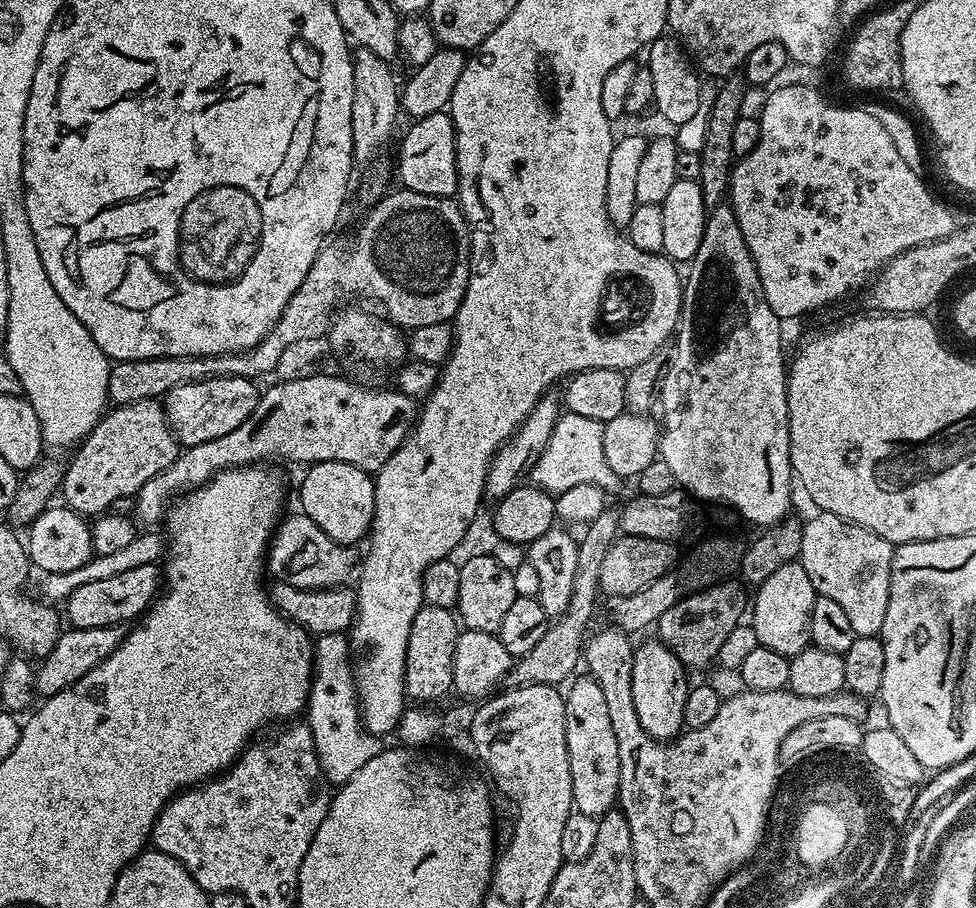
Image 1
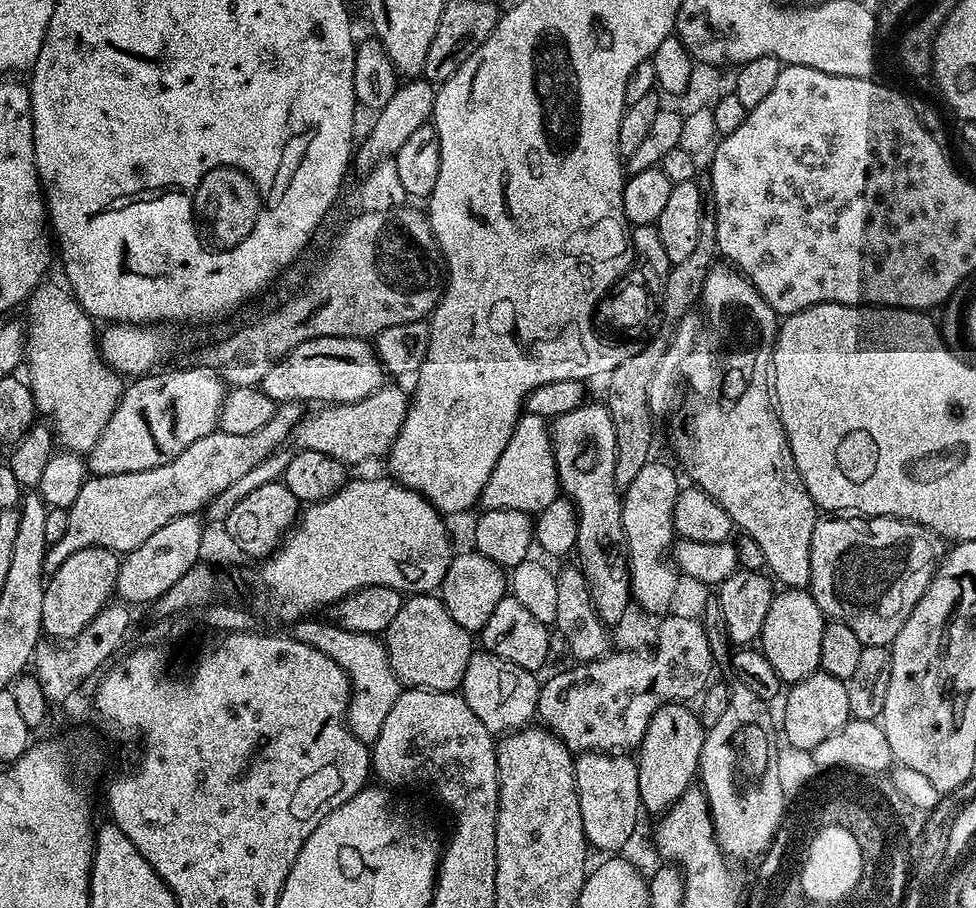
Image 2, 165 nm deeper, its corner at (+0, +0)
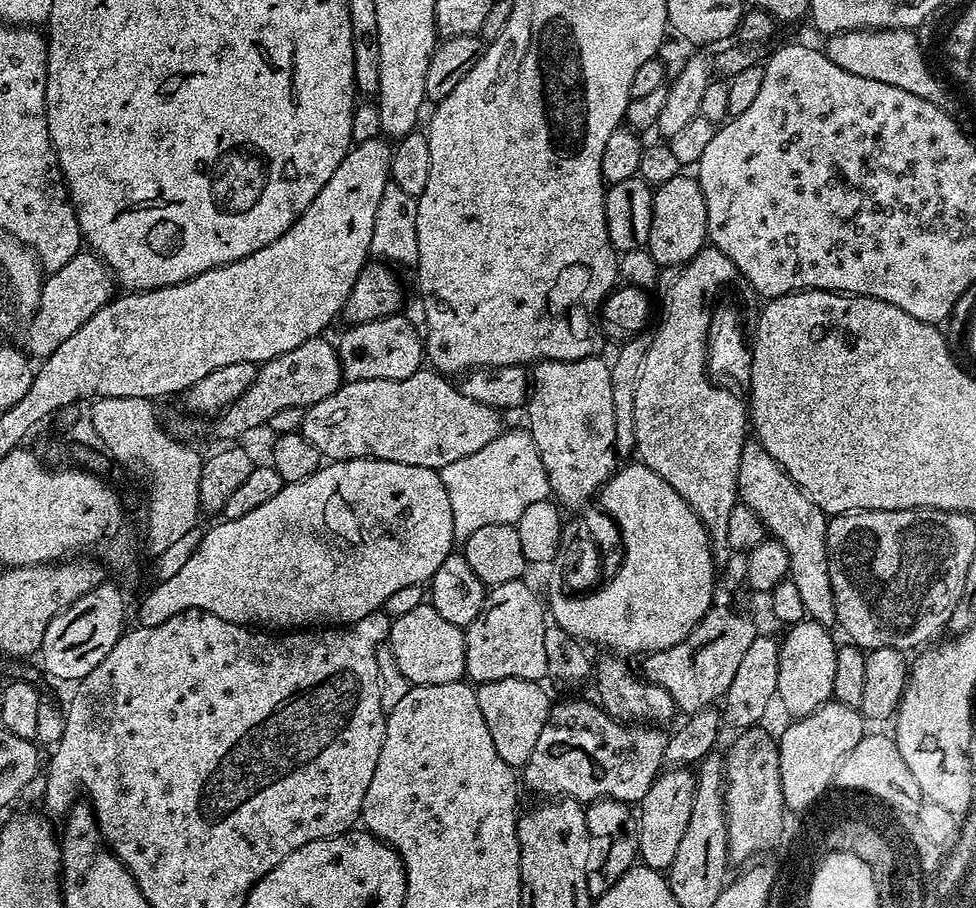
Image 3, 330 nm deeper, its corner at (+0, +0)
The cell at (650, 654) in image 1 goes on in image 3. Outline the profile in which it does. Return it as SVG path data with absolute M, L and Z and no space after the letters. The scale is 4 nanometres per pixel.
M669 767L661 771L638 802L638 856L647 868L666 870L674 862L678 846L686 834L686 826L690 823L695 789L696 777L687 767Z

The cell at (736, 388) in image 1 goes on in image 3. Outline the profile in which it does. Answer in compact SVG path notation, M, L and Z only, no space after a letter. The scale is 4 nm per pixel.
M755 442L745 443L742 458L738 466L738 500L750 506L758 518L762 518L767 535L771 539L782 542L786 546L786 554L790 558L788 574L794 587L802 597L805 617L825 626L836 624L836 607L834 606L834 586L830 586L830 562L828 561L828 521L826 513L808 497L800 487L766 454L763 446Z

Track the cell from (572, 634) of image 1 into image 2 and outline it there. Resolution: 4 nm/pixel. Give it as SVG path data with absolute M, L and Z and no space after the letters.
M702 191L702 205L699 213L699 229L697 245L693 253L683 262L673 265L670 274L664 280L664 288L660 293L662 304L666 310L667 328L661 330L644 348L629 356L625 362L616 366L607 375L608 386L604 398L610 418L614 422L614 438L616 439L616 457L614 458L614 486L622 494L634 482L634 477L653 459L652 456L652 421L654 415L648 401L648 388L659 368L661 359L670 344L670 337L677 322L697 305L705 276L715 263L718 250L718 202L712 197L711 191Z

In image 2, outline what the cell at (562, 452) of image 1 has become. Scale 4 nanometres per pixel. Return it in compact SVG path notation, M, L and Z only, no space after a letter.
M525 411L514 426L514 434L510 434L510 442L506 442L506 450L502 450L502 458L498 458L498 466L494 466L494 474L490 474L490 482L486 482L482 490L480 504L485 509L505 508L539 514L560 495L549 421Z

